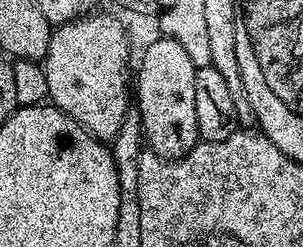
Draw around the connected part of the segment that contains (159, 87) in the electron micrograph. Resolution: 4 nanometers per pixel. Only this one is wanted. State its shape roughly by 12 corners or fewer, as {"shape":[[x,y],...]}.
{"shape":[[164,36],[135,66],[148,149],[182,158],[199,141],[195,72]]}

